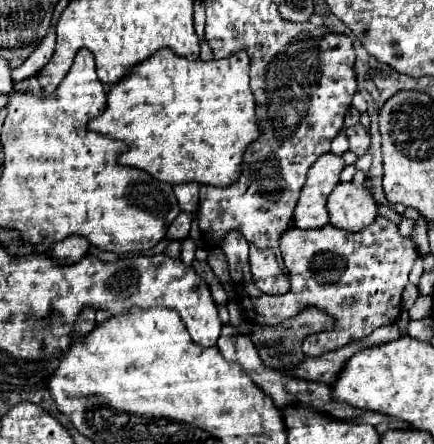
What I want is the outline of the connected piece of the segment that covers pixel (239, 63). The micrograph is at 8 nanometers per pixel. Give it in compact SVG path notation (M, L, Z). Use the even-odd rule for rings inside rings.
M158 49L154 55L150 55L148 59L140 61L138 65L132 67L132 71L126 73L124 79L120 79L118 83L110 85L110 91L108 91L108 97L106 97L106 109L102 111L102 115L94 117L90 123L88 123L88 131L98 131L98 133L104 133L104 135L110 135L112 139L122 139L126 141L128 145L128 151L124 151L120 157L118 157L118 163L122 165L128 165L128 167L138 167L146 173L150 173L154 179L160 179L164 183L188 183L188 181L196 181L196 183L202 183L202 185L216 185L216 187L226 187L230 183L234 183L238 171L240 171L240 165L242 165L242 155L244 155L244 149L250 141L254 141L258 137L258 125L256 125L256 115L254 115L254 97L252 97L252 91L248 87L248 55L246 51L238 51L226 59L210 59L210 61L202 61L202 59L186 59L182 55L176 55L172 49Z

